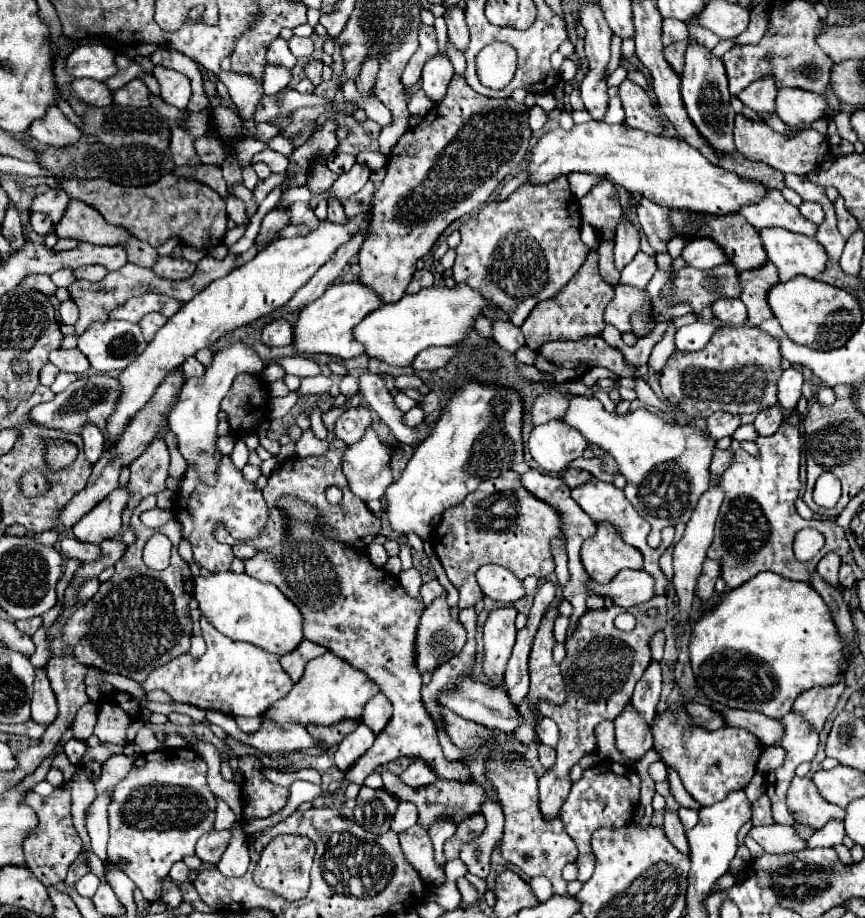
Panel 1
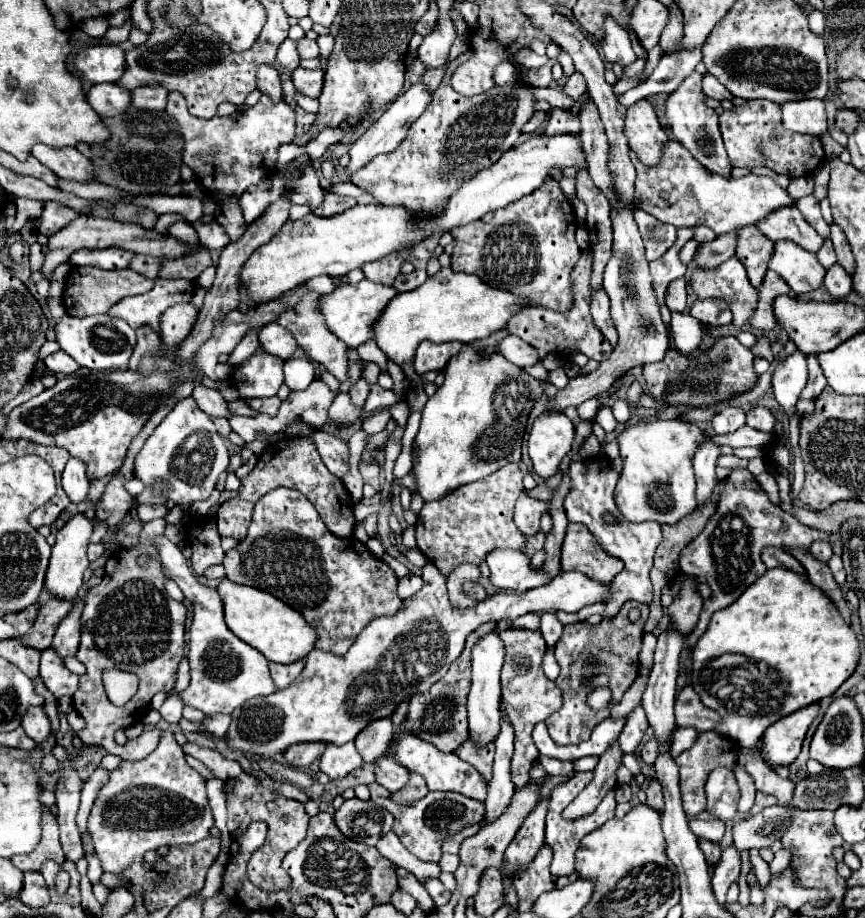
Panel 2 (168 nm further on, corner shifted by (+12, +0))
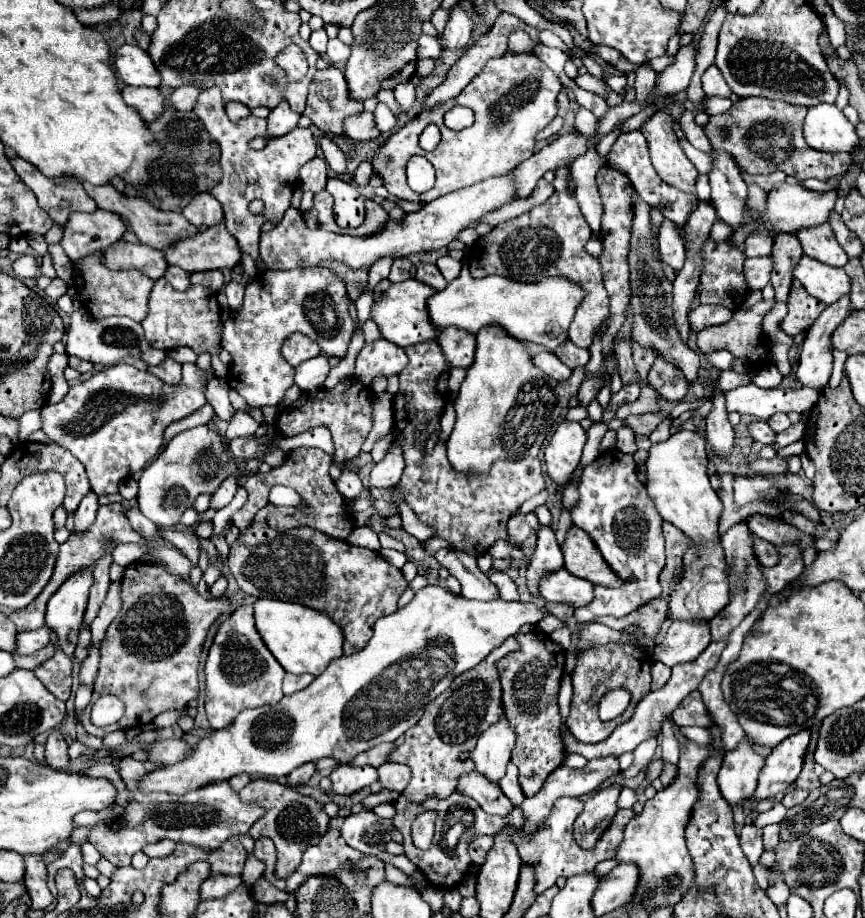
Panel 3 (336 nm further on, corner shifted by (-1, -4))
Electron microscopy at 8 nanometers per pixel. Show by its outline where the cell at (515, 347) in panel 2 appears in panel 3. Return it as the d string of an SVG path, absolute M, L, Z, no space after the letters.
M541 352L541 354L535 354L533 356L533 362L535 366L539 366L547 376L563 382L571 376L571 368L567 368L553 352Z

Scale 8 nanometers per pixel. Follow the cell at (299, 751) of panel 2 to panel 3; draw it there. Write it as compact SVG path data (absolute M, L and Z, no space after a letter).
M303 764L299 766L297 770L293 770L289 776L287 776L287 786L291 788L297 788L297 786L303 786L305 782L309 782L309 778L315 774L315 764Z

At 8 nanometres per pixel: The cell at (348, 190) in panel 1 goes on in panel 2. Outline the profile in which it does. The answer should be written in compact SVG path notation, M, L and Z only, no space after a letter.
M420 82L414 84L410 90L406 90L404 94L400 94L398 100L394 100L394 102L390 104L390 108L366 130L366 134L360 136L360 138L352 144L352 148L350 148L350 162L348 162L348 166L342 170L344 176L350 180L350 178L354 176L354 172L360 170L360 168L364 168L374 156L378 156L378 154L382 154L382 152L392 152L392 150L400 144L400 140L406 136L410 124L424 112L424 108L428 106L428 102L430 102L430 94L428 94L428 90L426 90Z

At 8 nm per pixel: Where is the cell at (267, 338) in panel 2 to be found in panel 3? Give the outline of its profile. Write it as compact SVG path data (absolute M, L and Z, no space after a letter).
M291 334L283 344L283 356L291 366L299 366L309 358L319 356L319 352L319 346L303 334Z

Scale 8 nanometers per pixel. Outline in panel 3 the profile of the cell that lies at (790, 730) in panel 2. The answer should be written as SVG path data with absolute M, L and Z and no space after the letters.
M799 732L773 748L765 768L759 774L759 786L755 794L749 798L751 802L785 794L793 786L801 772L809 738L811 738L809 732Z

